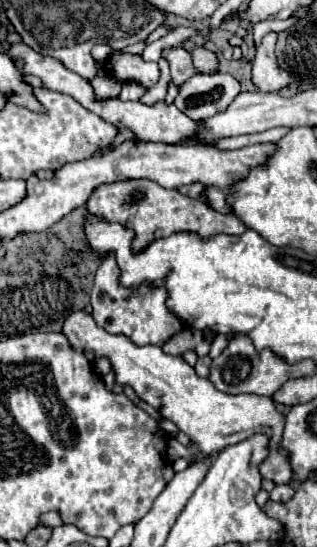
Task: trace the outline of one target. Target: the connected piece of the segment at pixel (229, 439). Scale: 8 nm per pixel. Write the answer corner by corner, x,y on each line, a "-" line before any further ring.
85,310
71,312
63,322
63,334
67,336
71,348
79,352
93,352
97,358
107,358
115,372
115,380
121,386
131,386
137,396
159,410
165,418
169,418
181,432
189,436
193,446
205,454
219,454
225,446
237,444
257,432
263,432
271,438
269,456
261,464
261,474
275,484
291,482
291,466
287,462
285,452
279,452
279,440
283,432
283,414
279,414
273,406
271,398
255,396
255,394
225,394
219,392
209,378
199,378
195,370
181,358
169,356
159,346
147,344
137,346
125,334
111,334
95,324
93,316

